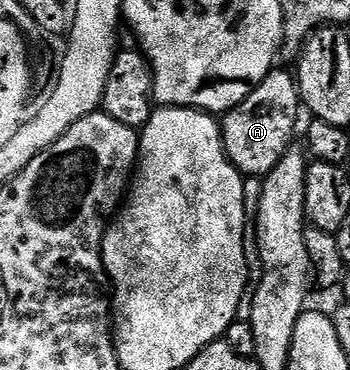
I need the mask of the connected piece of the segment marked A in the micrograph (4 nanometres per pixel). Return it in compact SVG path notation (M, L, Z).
M291 71L269 72L261 84L252 89L252 93L238 106L223 113L220 133L224 139L224 149L228 161L241 174L248 178L263 178L293 147L292 135L296 132L296 123L302 113L300 85L296 83Z

